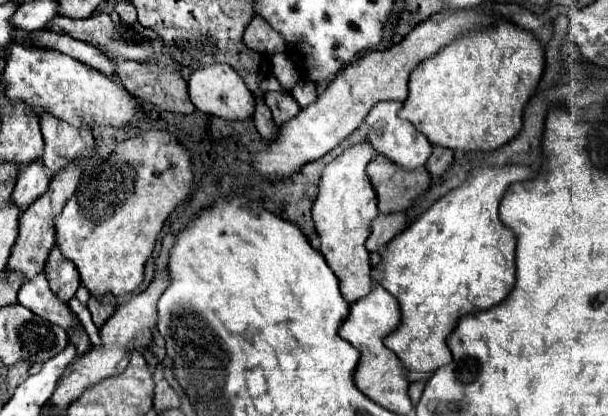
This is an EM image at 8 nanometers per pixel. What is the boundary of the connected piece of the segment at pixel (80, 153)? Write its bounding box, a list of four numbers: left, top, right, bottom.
[41,114,97,172]

